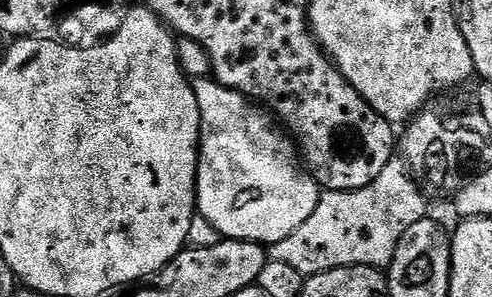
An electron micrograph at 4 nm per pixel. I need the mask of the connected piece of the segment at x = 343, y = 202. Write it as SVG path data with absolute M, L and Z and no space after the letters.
M395 157L383 165L383 173L363 189L325 191L319 205L315 205L315 213L311 213L291 237L272 244L267 251L268 258L291 265L306 277L340 267L388 269L403 233L407 233L415 221L426 218L425 199L426 192L410 175L405 160Z

